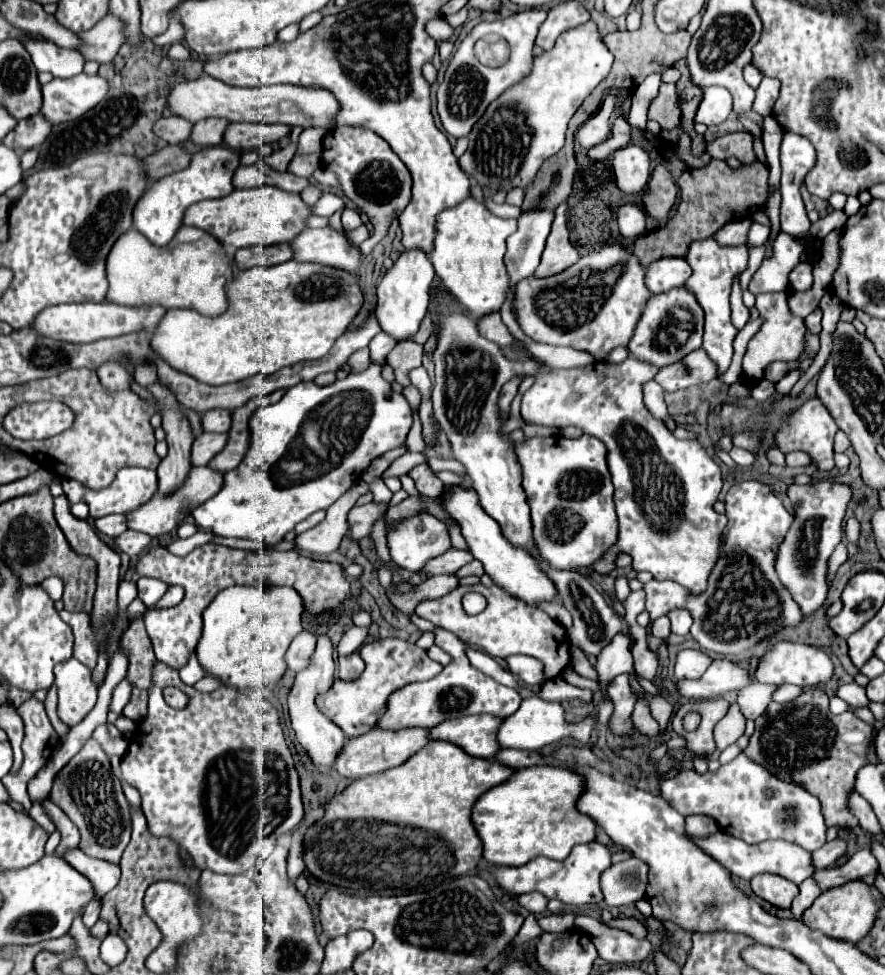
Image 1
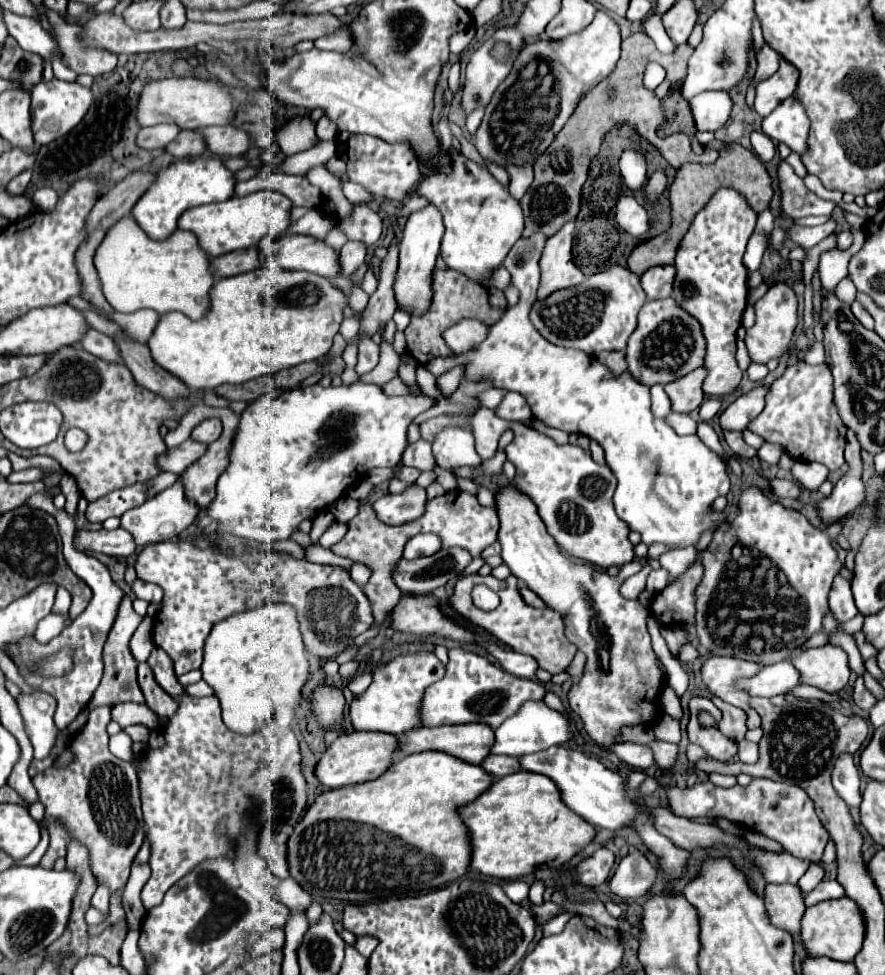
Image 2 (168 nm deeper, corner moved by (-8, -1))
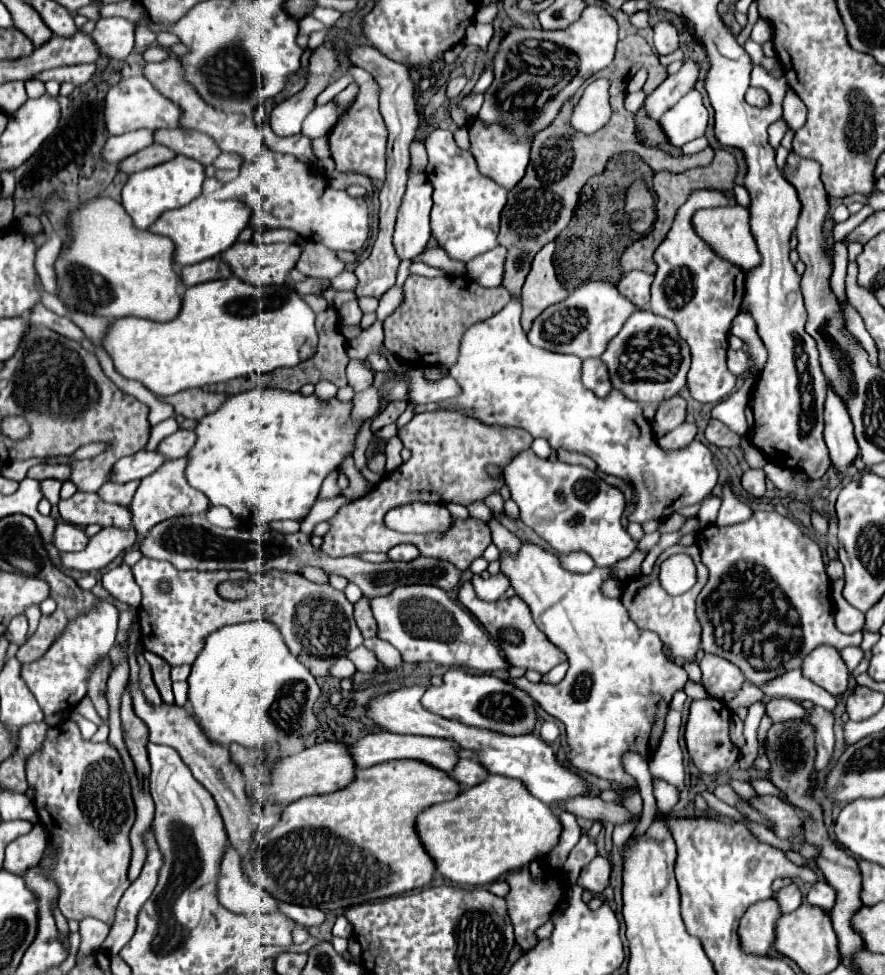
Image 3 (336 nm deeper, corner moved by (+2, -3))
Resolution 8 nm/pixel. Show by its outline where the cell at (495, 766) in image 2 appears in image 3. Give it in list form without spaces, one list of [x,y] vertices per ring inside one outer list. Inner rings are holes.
[[[458,760],[458,764],[454,766],[452,772],[448,772],[448,776],[456,780],[460,786],[464,784],[466,788],[470,788],[470,786],[480,784],[488,776],[488,772],[476,760]]]

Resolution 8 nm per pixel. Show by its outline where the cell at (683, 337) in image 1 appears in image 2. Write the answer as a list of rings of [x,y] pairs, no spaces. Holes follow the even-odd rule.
[[[674,298],[652,300],[642,306],[638,314],[638,326],[630,336],[626,348],[628,370],[630,374],[634,374],[634,378],[646,382],[646,386],[666,384],[702,366],[704,356],[706,340],[702,334],[702,326]]]

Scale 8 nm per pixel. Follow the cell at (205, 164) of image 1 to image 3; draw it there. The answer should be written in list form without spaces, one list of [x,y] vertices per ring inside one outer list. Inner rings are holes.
[[[178,154],[160,166],[152,166],[128,176],[128,182],[122,188],[122,206],[130,214],[134,226],[146,230],[164,210],[186,206],[188,202],[198,198],[204,178],[204,166],[198,160]]]

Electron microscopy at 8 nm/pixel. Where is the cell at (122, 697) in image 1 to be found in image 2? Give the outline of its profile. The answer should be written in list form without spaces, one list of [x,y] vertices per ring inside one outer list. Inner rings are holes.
[[[112,704],[98,706],[90,712],[90,722],[86,724],[86,730],[82,734],[76,734],[72,738],[72,750],[74,750],[74,762],[66,770],[48,768],[46,772],[40,772],[32,778],[32,784],[38,790],[38,796],[42,804],[46,806],[46,820],[49,822],[49,846],[46,854],[40,860],[40,866],[52,868],[56,858],[65,858],[70,838],[78,838],[88,850],[94,866],[94,876],[98,882],[106,882],[112,892],[126,884],[130,876],[130,866],[140,850],[140,844],[144,840],[144,820],[140,810],[140,792],[138,792],[138,774],[136,768],[130,762],[118,760],[108,750],[108,732],[106,726],[110,722]]]

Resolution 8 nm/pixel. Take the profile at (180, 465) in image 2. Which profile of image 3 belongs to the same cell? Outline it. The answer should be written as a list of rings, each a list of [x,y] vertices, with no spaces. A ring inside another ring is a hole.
[[[136,452],[132,456],[120,458],[110,476],[108,482],[116,482],[116,484],[126,484],[130,480],[142,480],[148,474],[156,472],[156,468],[160,468],[160,464],[164,464],[164,456],[160,456],[158,452]]]

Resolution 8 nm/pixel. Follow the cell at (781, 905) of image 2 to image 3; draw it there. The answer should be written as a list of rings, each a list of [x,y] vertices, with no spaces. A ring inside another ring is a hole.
[[[760,900],[752,904],[746,914],[740,920],[738,936],[740,936],[740,948],[746,954],[764,956],[774,942],[774,924],[780,918],[780,908],[776,908],[776,900]]]

